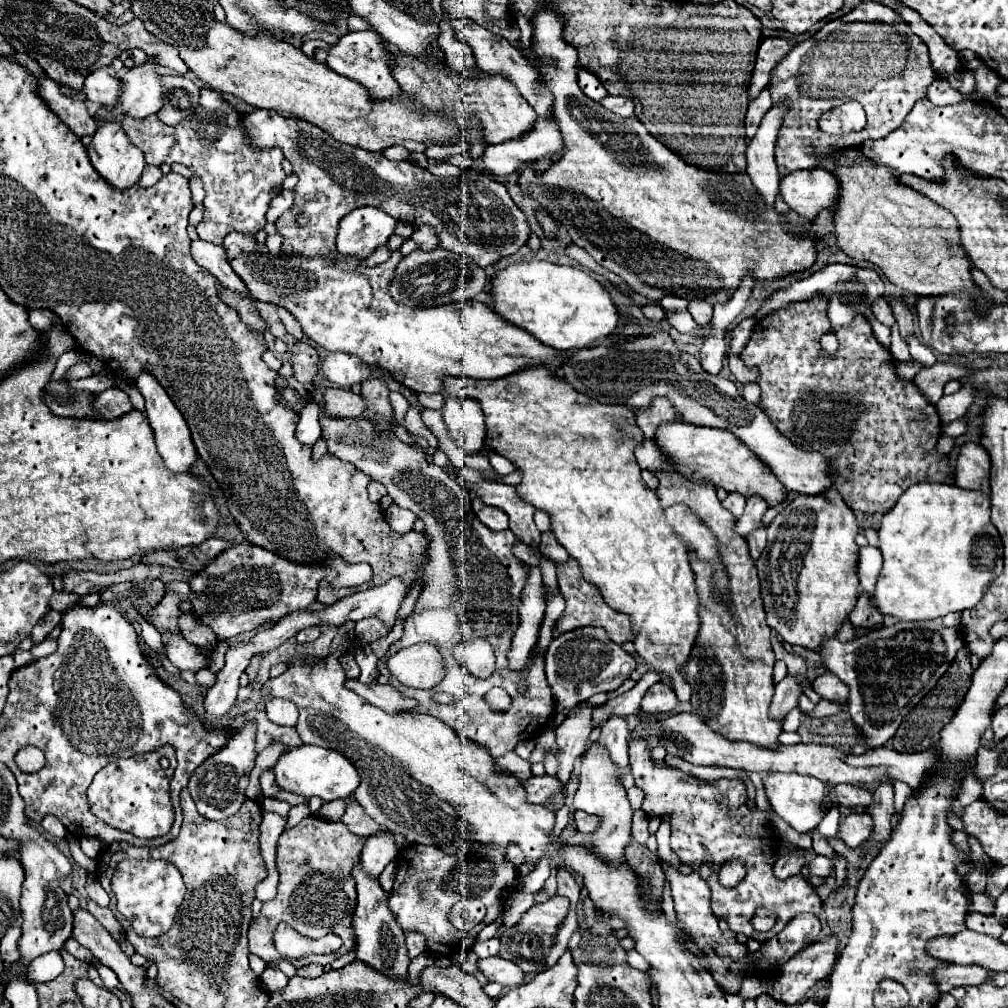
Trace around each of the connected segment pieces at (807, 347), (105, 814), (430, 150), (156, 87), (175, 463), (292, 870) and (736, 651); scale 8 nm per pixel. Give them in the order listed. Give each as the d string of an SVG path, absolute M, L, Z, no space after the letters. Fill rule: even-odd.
M812 297L786 305L756 321L740 359L748 369L758 369L760 373L756 381L762 391L758 407L768 415L774 427L788 435L800 449L818 451L832 461L838 471L838 493L852 511L886 513L914 483L936 481L954 485L948 457L936 449L938 437L942 435L942 421L936 407L926 397L920 397L914 383L898 377L892 353L876 341L872 327L864 317L856 317L852 325L834 327L828 321L826 309L828 301L824 301L824 297ZM824 333L834 333L838 337L834 355L826 353L820 345Z
M160 747L154 753L134 755L128 761L114 761L94 775L88 787L90 811L114 829L128 831L134 837L154 839L172 827L174 807L170 801L170 779L176 769L176 755L172 747ZM168 759L168 769L162 769L160 761Z
M458 143L454 145L432 145L425 150L428 159L443 159L457 154L464 154L468 151L467 143Z
M148 61L118 75L120 103L116 103L116 107L112 109L116 117L124 115L132 119L144 119L158 113L158 109L162 107L164 87L160 83L160 73L156 67L156 63Z
M146 371L140 373L140 377L136 379L136 385L142 393L142 397L146 399L146 417L150 421L150 427L154 431L154 437L156 437L156 447L158 447L158 453L162 455L164 459L164 465L172 471L172 473L188 473L198 457L196 453L196 447L192 443L192 437L190 437L190 431L188 431L188 425L184 421L184 417L180 415L180 411L174 407L174 403L170 401L170 397L166 395L164 387Z
M308 815L296 827L280 835L276 847L276 865L280 873L278 895L262 905L260 915L250 925L248 931L250 953L258 955L266 963L281 958L276 949L268 949L268 937L272 935L272 931L280 921L288 923L298 933L314 939L324 937L328 933L336 933L344 941L344 947L340 947L336 953L294 959L292 961L294 967L302 967L310 963L330 965L334 959L354 949L354 931L350 925L356 909L356 905L352 905L352 863L354 863L352 839L358 839L358 835L350 833L342 821L326 821L318 815Z
M654 397L648 409L636 409L636 425L644 433L644 441L636 449L636 461L642 465L642 469L654 471L660 485L658 485L658 497L660 507L666 509L676 503L688 505L696 517L704 519L708 529L718 541L718 553L722 559L724 571L730 579L730 599L720 599L714 595L714 567L708 561L700 561L692 551L690 565L696 577L696 591L700 597L700 629L698 637L694 641L692 653L680 671L686 675L688 685L692 687L692 707L694 713L716 733L728 737L730 741L750 741L768 749L776 749L778 741L776 737L782 733L782 723L772 721L768 717L774 683L772 683L772 667L774 667L774 653L770 649L770 627L766 623L766 613L762 607L760 597L760 579L758 571L754 569L754 561L748 553L746 539L742 539L732 527L734 517L728 513L714 491L714 485L710 481L696 483L692 479L686 479L682 473L672 469L668 457L660 453L656 445L656 429L662 423L668 421L680 421L674 405L668 397Z

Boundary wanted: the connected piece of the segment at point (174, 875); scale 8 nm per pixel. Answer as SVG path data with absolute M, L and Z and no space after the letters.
M124 859L114 871L112 891L116 895L118 911L124 915L124 919L130 921L138 935L160 937L160 933L166 933L172 927L186 887L180 871L166 861Z

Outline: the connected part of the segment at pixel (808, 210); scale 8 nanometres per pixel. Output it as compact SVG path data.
M826 169L796 171L780 181L780 193L798 215L816 219L820 211L836 211L840 193L838 177Z

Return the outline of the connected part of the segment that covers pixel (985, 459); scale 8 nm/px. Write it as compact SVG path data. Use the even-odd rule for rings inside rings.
M966 443L956 463L956 485L990 495L990 457L984 447Z

